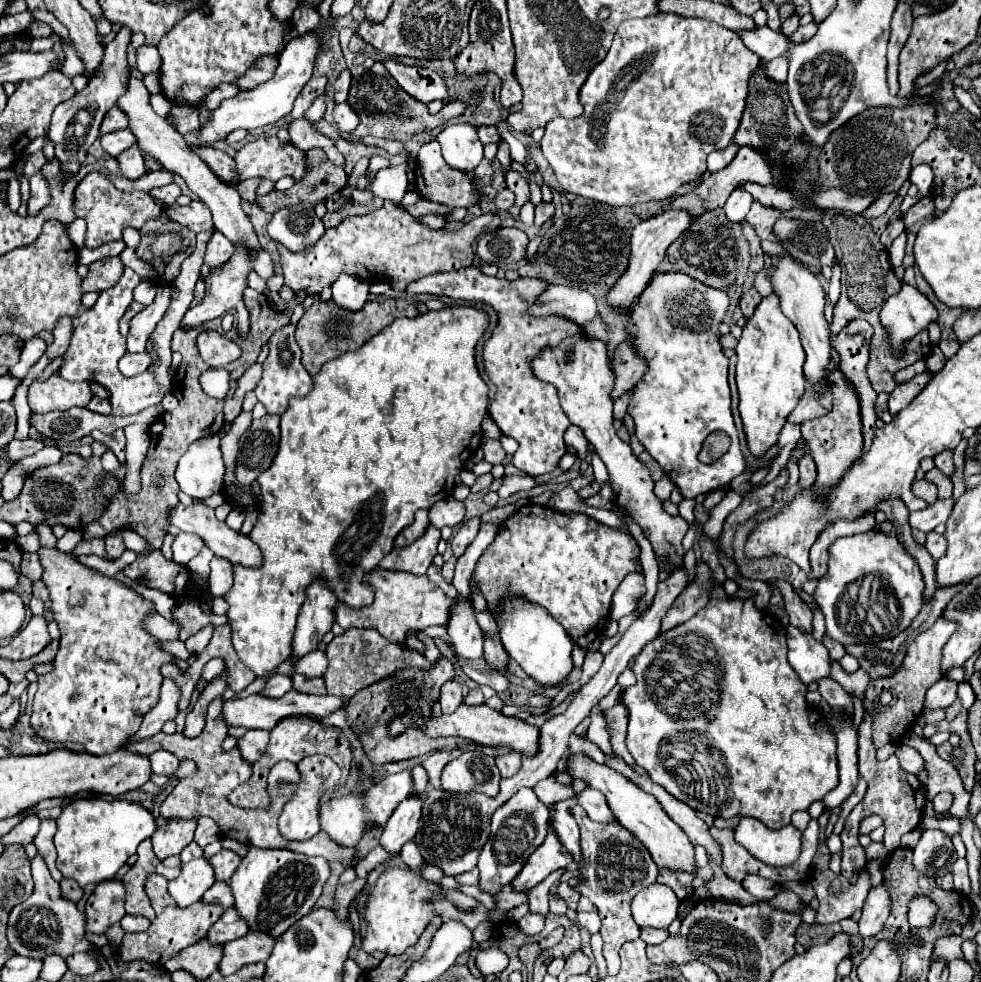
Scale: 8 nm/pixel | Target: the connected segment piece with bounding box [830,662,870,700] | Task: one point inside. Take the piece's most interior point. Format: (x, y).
(856, 683)

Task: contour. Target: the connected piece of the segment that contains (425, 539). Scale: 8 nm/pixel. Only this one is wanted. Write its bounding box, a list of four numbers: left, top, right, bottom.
[380,526,440,574]

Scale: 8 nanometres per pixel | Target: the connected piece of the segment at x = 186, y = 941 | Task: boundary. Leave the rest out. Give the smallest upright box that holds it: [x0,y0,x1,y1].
[116,874,224,964]

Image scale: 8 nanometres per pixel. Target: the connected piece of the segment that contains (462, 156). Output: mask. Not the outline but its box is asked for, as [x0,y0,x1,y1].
[436,124,482,172]

